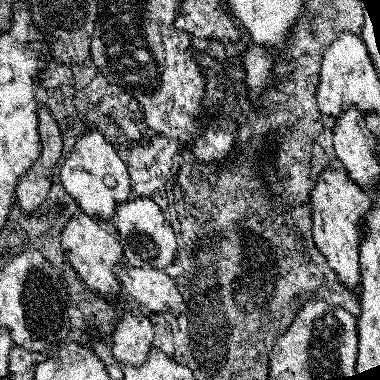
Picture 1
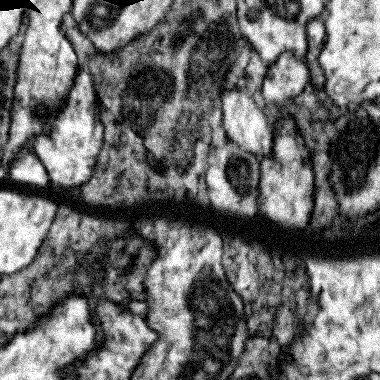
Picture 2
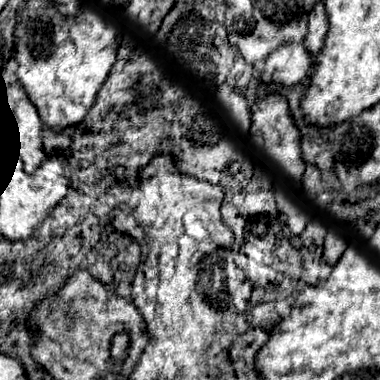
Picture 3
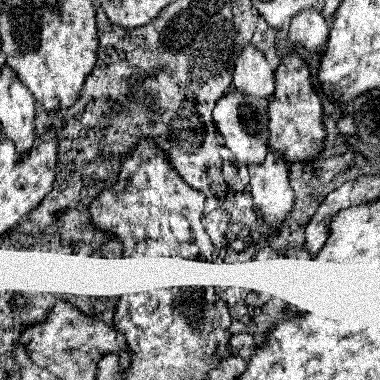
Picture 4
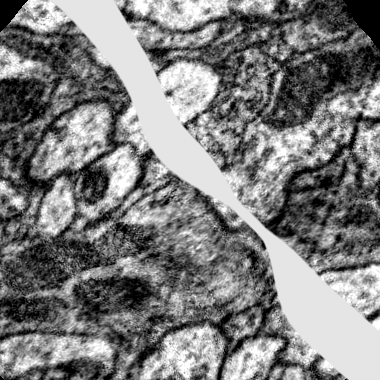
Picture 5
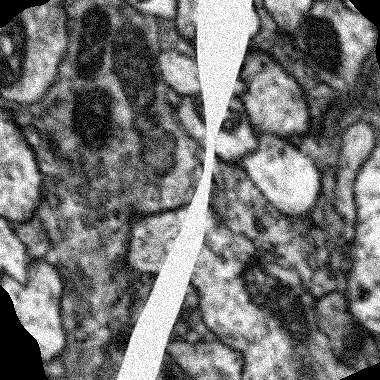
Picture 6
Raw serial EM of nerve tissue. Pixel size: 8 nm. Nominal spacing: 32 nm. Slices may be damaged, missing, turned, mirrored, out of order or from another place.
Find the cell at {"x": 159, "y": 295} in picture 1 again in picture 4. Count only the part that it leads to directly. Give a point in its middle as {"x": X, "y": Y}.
{"x": 251, "y": 74}

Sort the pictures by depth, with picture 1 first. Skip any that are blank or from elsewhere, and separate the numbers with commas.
1, 2, 5, 6, 3, 4

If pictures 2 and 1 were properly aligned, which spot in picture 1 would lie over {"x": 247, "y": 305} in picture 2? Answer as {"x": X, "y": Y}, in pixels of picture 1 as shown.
{"x": 102, "y": 83}

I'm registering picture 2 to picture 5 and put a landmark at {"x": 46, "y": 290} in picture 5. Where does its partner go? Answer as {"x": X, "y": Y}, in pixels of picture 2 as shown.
{"x": 187, "y": 55}

